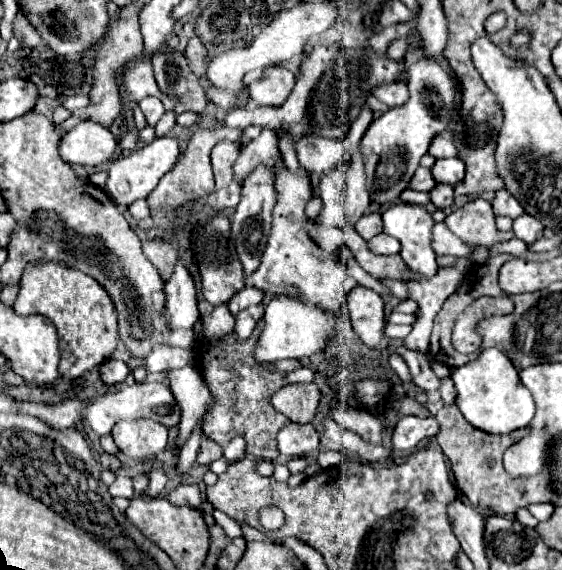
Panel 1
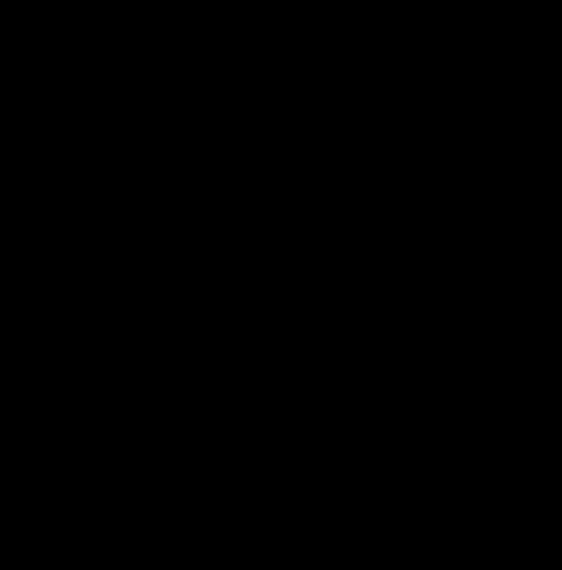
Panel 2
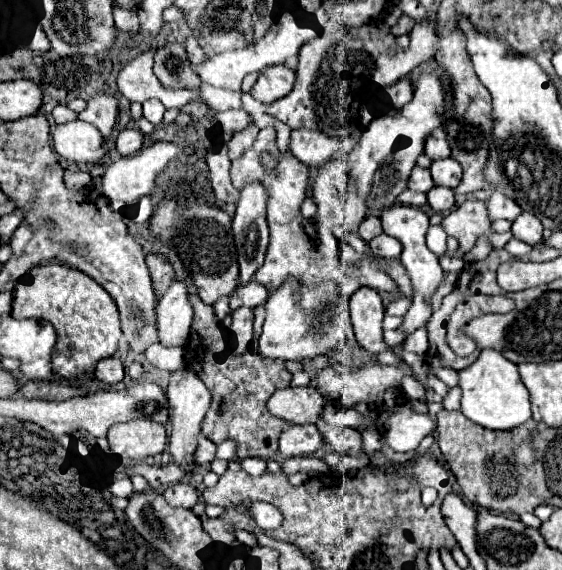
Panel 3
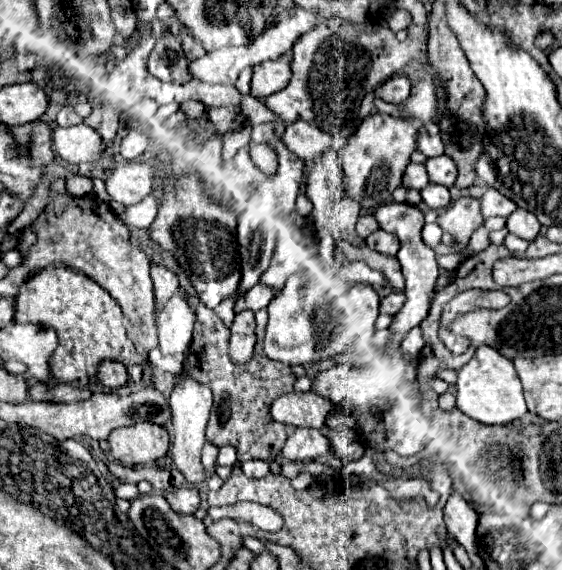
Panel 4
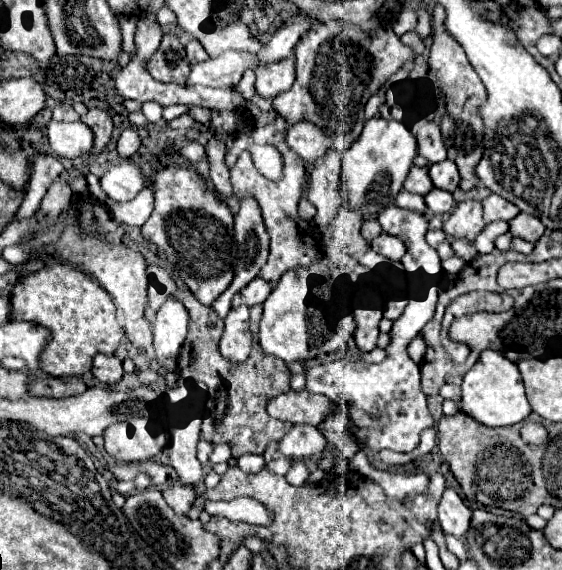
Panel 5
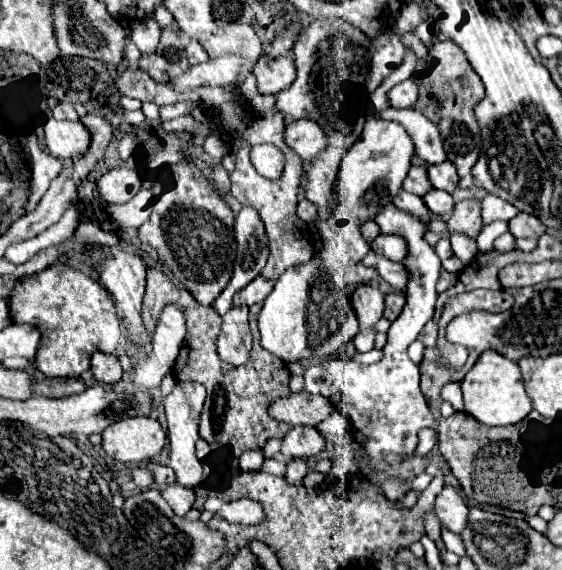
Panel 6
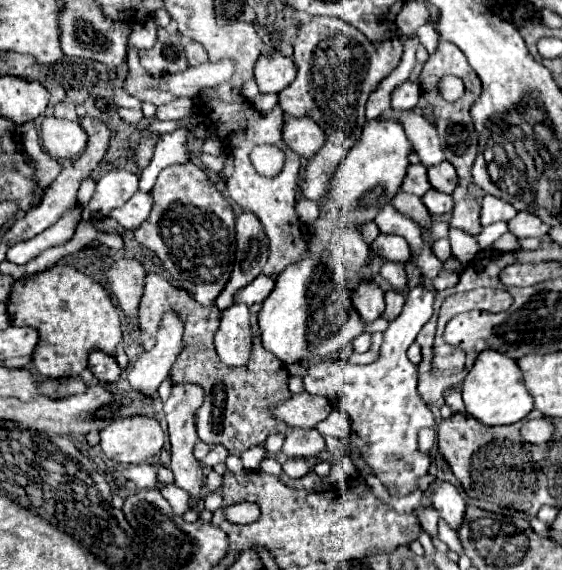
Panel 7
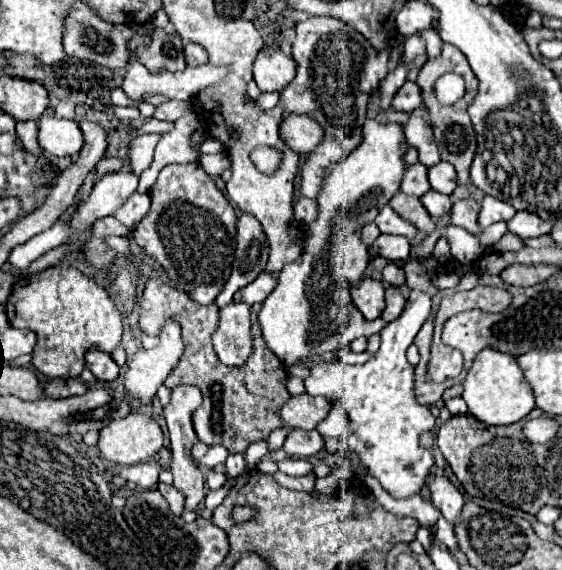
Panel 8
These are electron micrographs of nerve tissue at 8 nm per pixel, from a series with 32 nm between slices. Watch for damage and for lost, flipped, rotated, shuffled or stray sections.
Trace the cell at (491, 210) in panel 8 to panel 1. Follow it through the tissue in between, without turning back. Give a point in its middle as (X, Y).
(506, 206)

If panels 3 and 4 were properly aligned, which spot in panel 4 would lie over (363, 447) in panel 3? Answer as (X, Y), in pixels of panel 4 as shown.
(367, 451)

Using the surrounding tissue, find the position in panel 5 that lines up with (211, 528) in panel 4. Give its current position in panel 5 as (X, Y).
(207, 524)

